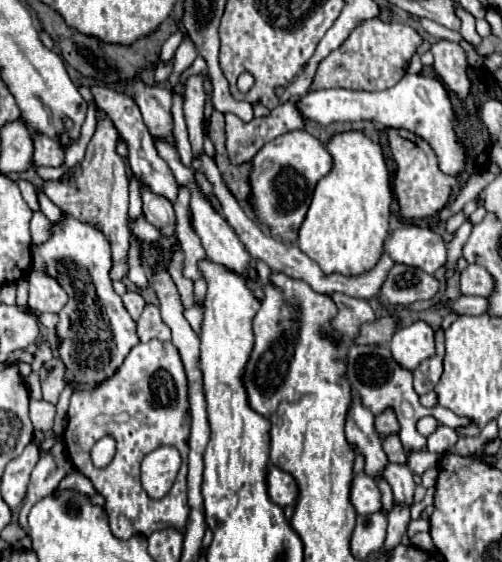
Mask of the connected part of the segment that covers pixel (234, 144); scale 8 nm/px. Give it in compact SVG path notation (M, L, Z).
M294 102L278 104L264 118L242 122L234 114L226 114L226 150L232 164L244 164L270 140L304 126L304 118L294 108Z

